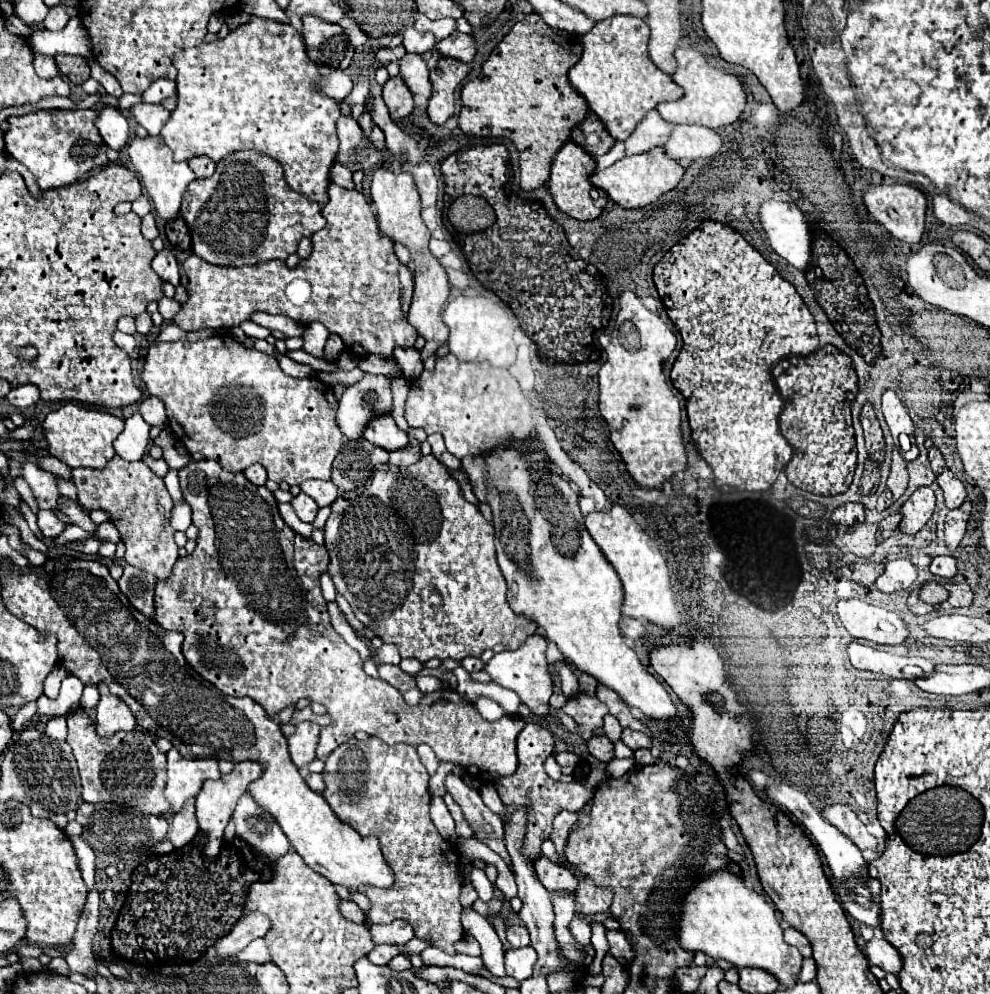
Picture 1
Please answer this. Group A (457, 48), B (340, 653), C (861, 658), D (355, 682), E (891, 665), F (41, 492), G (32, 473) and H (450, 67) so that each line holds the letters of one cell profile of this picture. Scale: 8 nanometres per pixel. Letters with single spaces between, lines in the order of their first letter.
A
B D
C E
F G
H

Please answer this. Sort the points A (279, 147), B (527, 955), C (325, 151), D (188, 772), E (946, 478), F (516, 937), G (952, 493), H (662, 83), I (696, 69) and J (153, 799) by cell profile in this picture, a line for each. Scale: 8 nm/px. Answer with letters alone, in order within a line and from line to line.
A C
B
D
E G
F
H
I
J

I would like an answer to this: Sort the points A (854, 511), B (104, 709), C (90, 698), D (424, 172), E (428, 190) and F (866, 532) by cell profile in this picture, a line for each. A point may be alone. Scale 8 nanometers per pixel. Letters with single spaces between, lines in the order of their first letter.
A
B
C
D E
F

